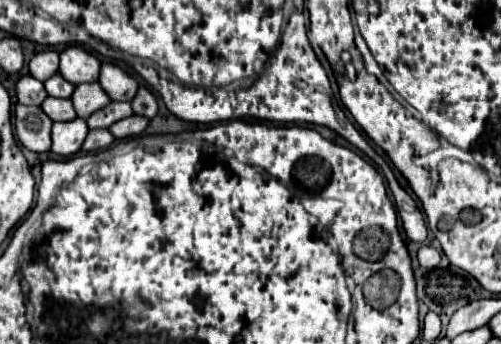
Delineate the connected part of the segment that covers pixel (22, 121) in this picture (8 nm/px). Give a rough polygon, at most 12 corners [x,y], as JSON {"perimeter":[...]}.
{"perimeter":[[16,106],[16,138],[32,152],[52,146],[40,106]]}

